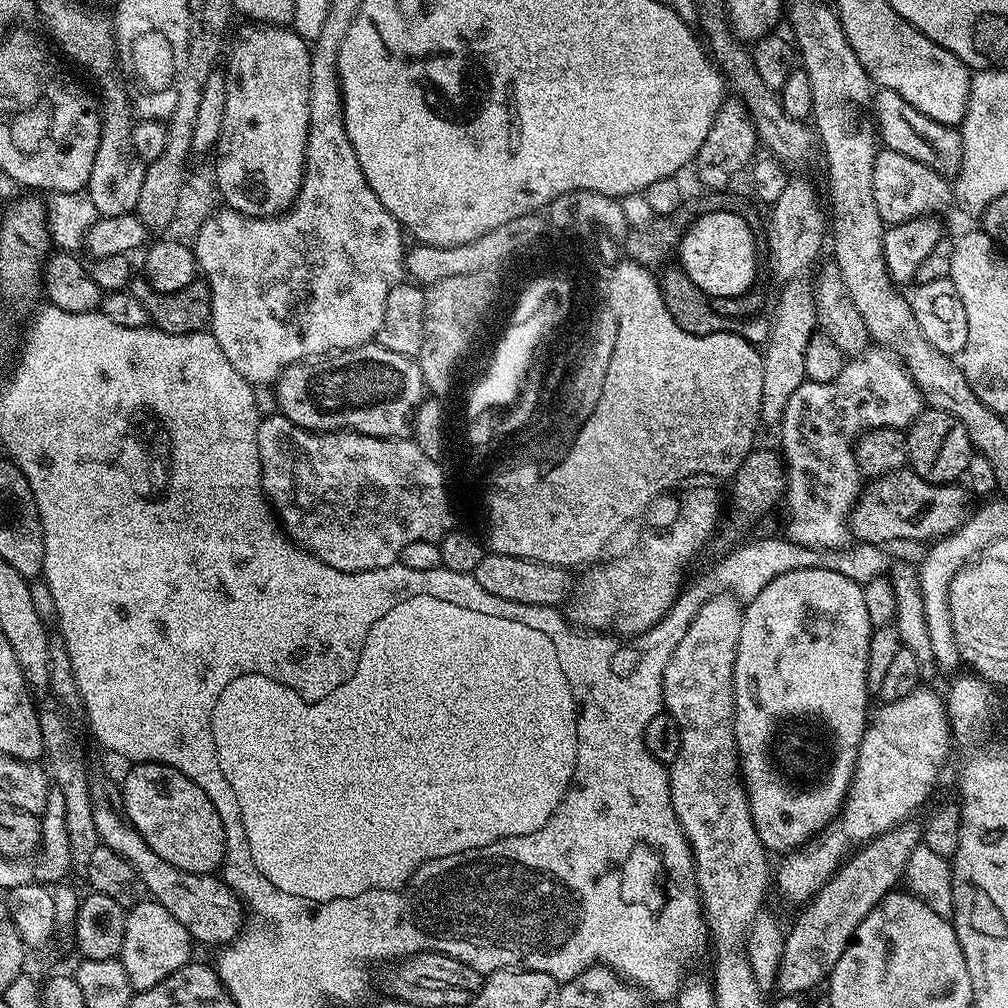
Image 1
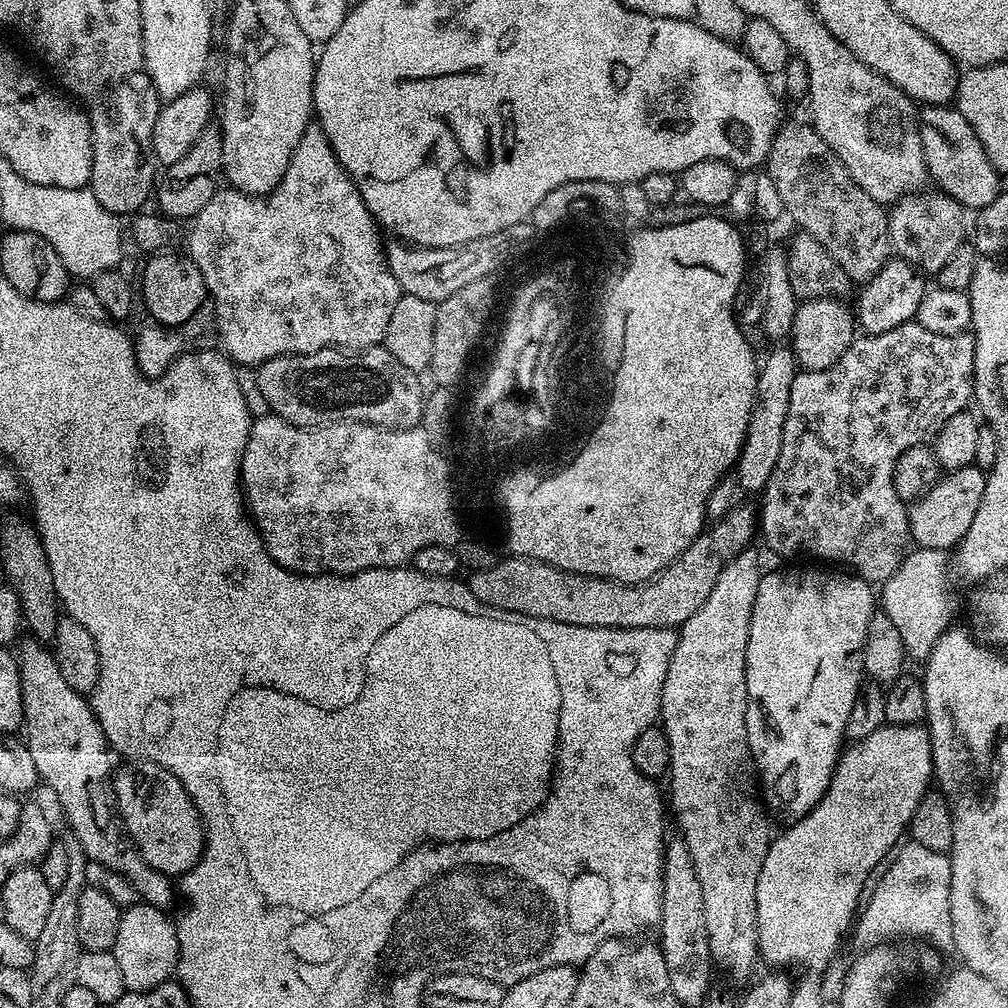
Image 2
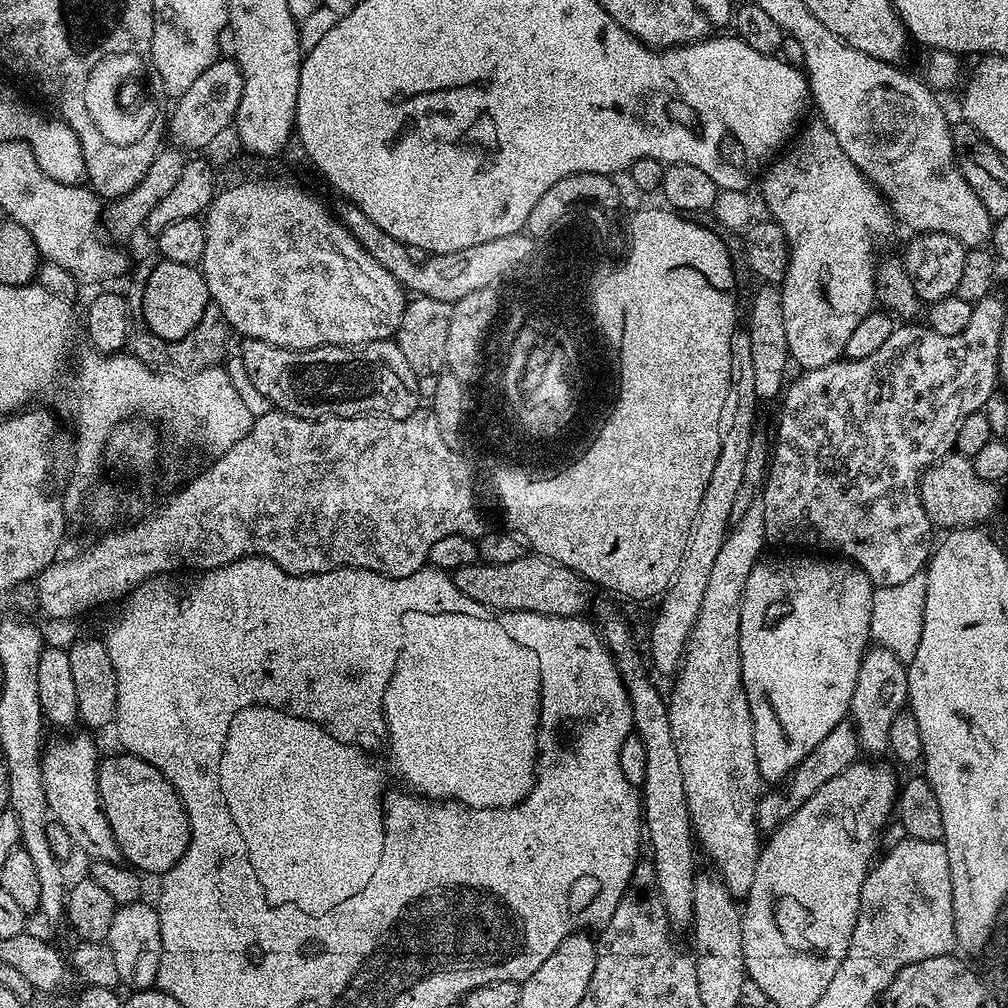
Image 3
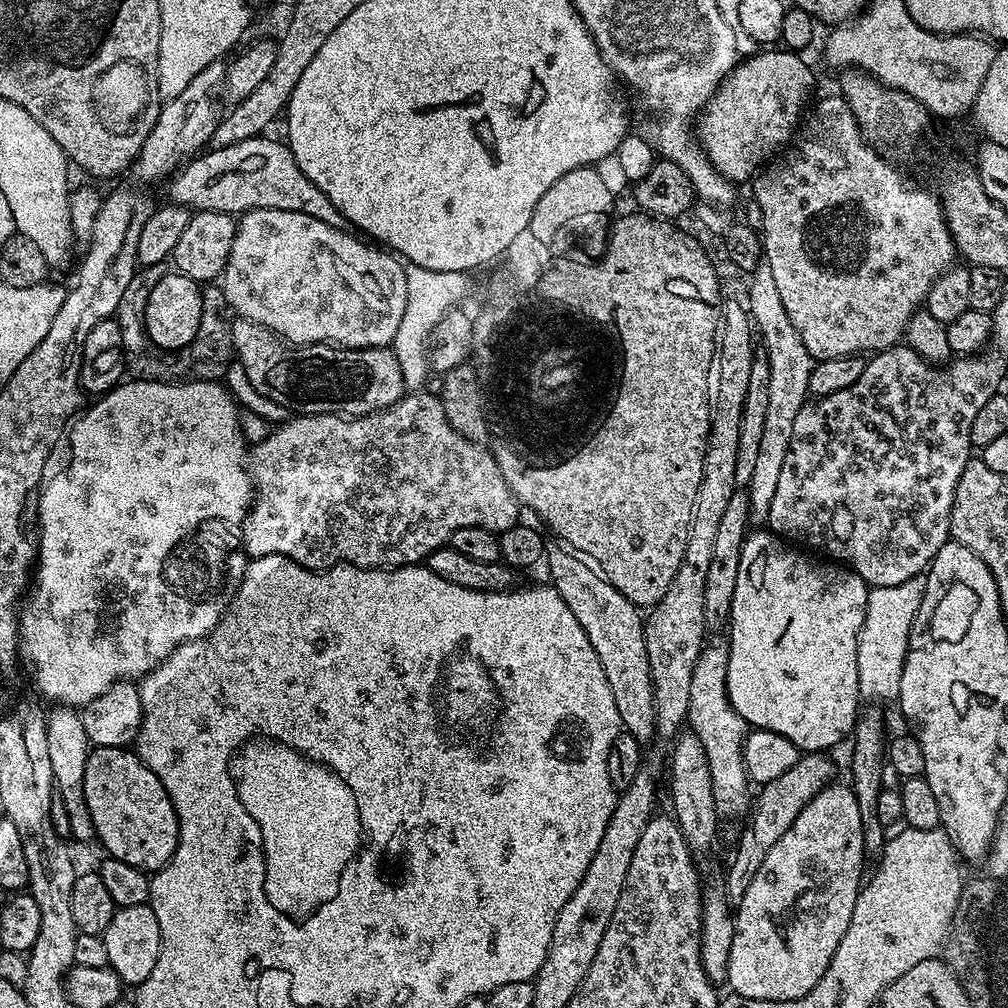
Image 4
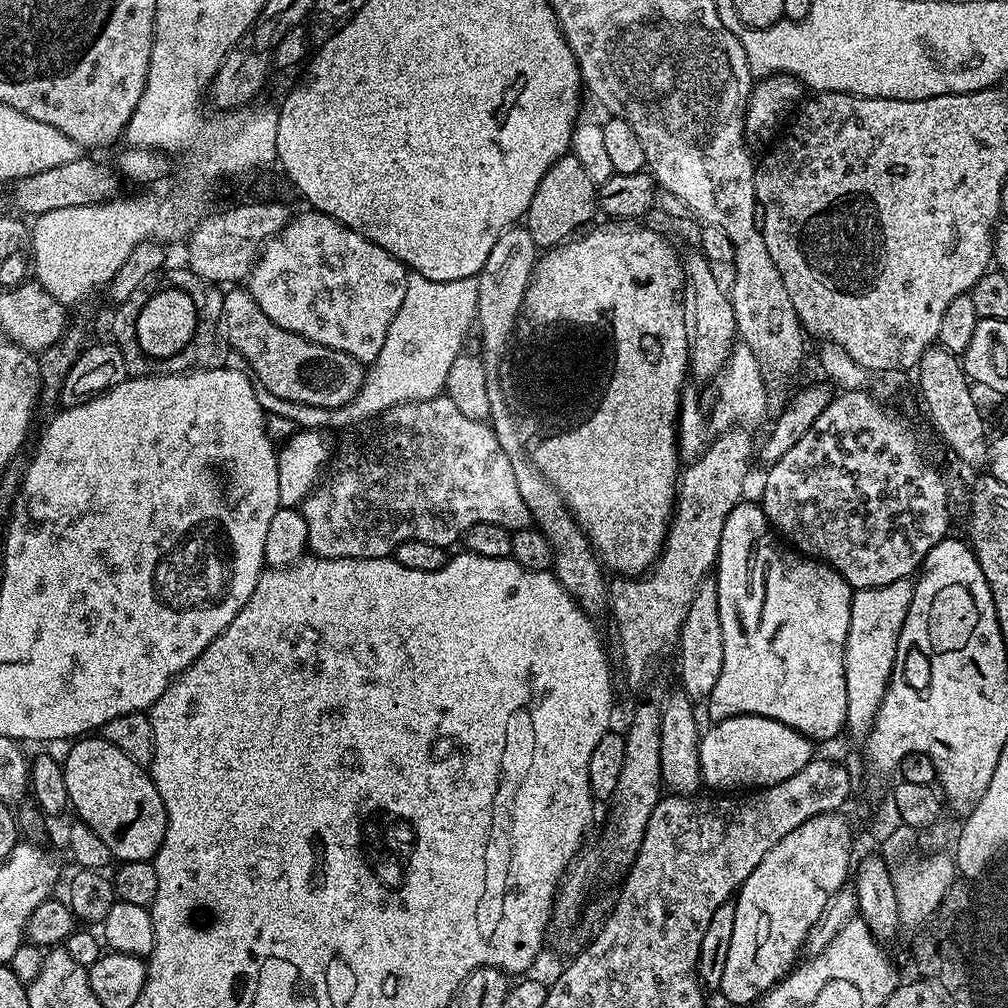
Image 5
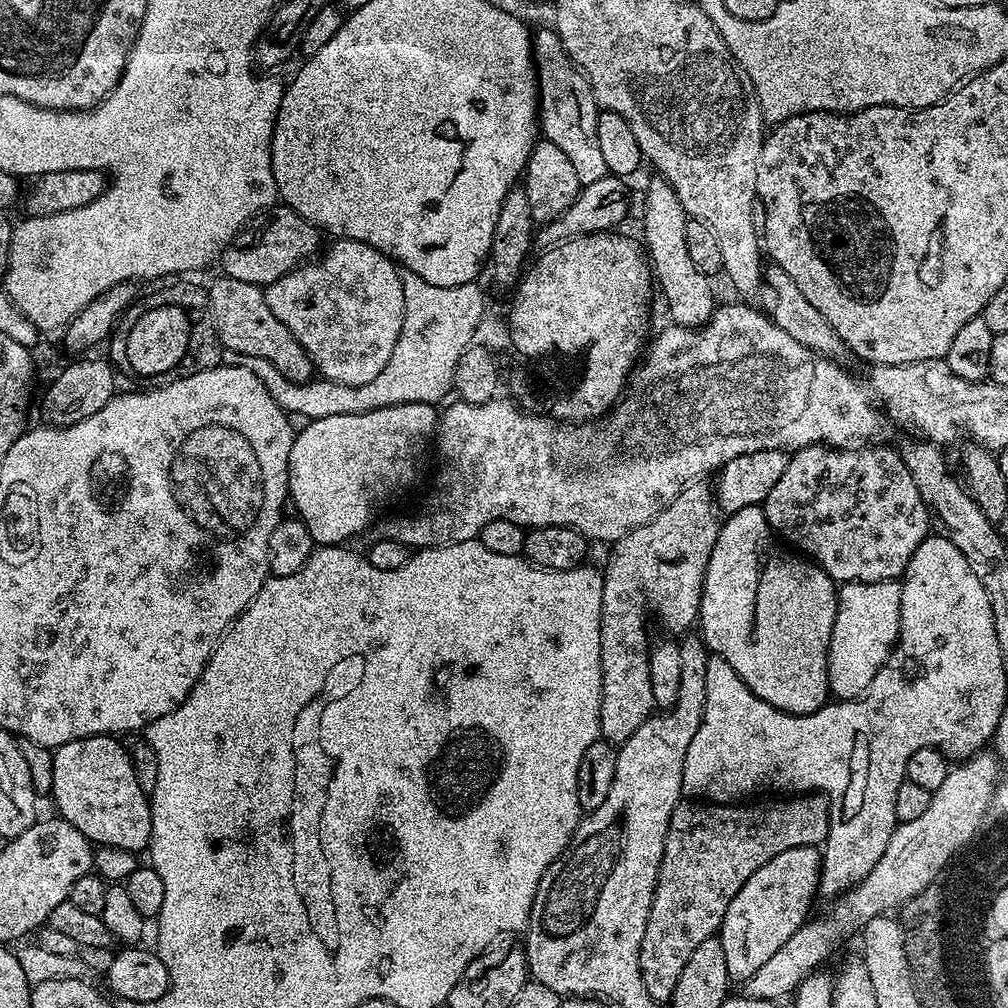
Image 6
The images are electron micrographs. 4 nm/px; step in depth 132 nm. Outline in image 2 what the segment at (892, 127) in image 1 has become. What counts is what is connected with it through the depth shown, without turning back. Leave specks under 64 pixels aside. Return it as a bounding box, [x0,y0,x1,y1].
[920,107,1000,210]

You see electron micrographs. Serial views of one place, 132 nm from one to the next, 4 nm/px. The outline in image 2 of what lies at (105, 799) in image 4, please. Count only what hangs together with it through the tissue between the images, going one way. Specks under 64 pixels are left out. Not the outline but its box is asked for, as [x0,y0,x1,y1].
[114,759,204,878]

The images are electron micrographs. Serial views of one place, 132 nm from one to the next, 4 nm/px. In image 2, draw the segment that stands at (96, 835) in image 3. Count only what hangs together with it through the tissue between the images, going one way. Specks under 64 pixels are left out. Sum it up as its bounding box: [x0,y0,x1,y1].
[18,638,174,909]

